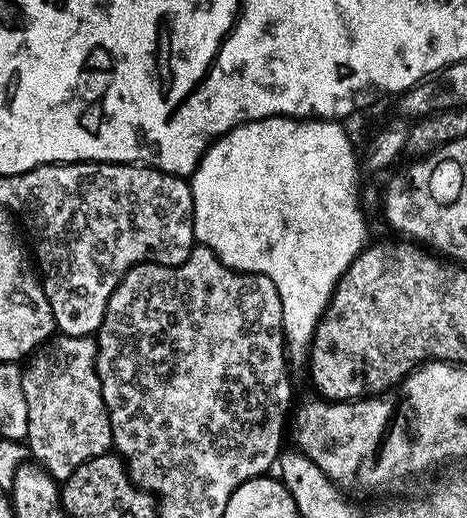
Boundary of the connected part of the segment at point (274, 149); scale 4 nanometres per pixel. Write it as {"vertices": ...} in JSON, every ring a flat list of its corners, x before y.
{"vertices":[[283,115,255,119,217,139,190,176,195,242,209,247,227,267,264,275,275,285,282,301,287,358,293,364,307,360,316,326,332,300,337,281,369,242,356,192,356,151,344,126,331,119,290,119]]}

